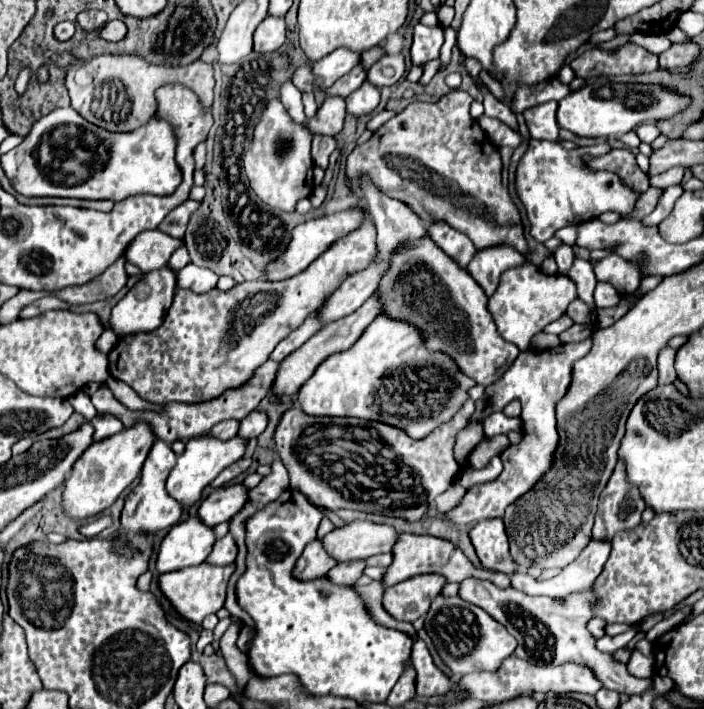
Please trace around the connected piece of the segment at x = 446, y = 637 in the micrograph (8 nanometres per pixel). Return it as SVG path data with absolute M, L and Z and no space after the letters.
M460 596L434 598L426 614L424 628L428 630L428 636L432 638L440 658L456 676L464 676L468 672L480 672L480 670L494 672L500 668L504 658L512 656L516 648L514 636L510 636L502 624L490 618L482 608L464 602Z

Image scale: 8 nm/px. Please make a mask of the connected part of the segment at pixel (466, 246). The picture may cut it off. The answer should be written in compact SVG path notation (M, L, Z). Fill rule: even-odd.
M434 222L434 224L430 224L430 226L428 226L428 236L430 236L430 238L438 244L438 248L444 250L446 256L450 256L460 268L466 268L468 262L470 262L470 260L474 258L474 254L478 252L476 246L472 244L472 240L470 240L466 234L462 234L462 232L454 230L454 228L450 228L450 226L444 224L444 222Z

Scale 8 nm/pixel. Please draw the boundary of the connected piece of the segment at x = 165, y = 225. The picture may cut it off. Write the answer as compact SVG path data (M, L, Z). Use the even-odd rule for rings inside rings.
M188 200L184 202L182 206L178 206L176 210L172 210L164 222L158 226L162 232L166 232L168 236L174 236L174 238L184 238L184 232L186 232L186 224L192 216L192 212L200 206L200 202L194 202L194 200Z

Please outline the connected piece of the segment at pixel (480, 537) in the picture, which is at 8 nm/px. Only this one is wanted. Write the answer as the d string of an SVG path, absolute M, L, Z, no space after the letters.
M500 518L478 522L470 530L472 544L484 568L498 570L504 574L514 574L518 564L510 556L508 536L504 532L504 522Z

